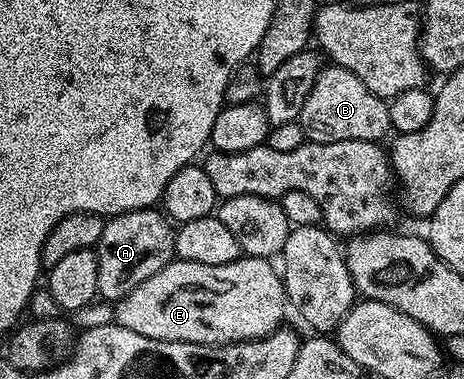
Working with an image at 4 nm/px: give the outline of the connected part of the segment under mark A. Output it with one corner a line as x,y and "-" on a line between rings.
156,207
131,210
105,220
103,234
95,246
99,262
98,297
102,301
116,302
131,294
139,282
147,282
151,274
167,267
174,259
174,229
170,221

